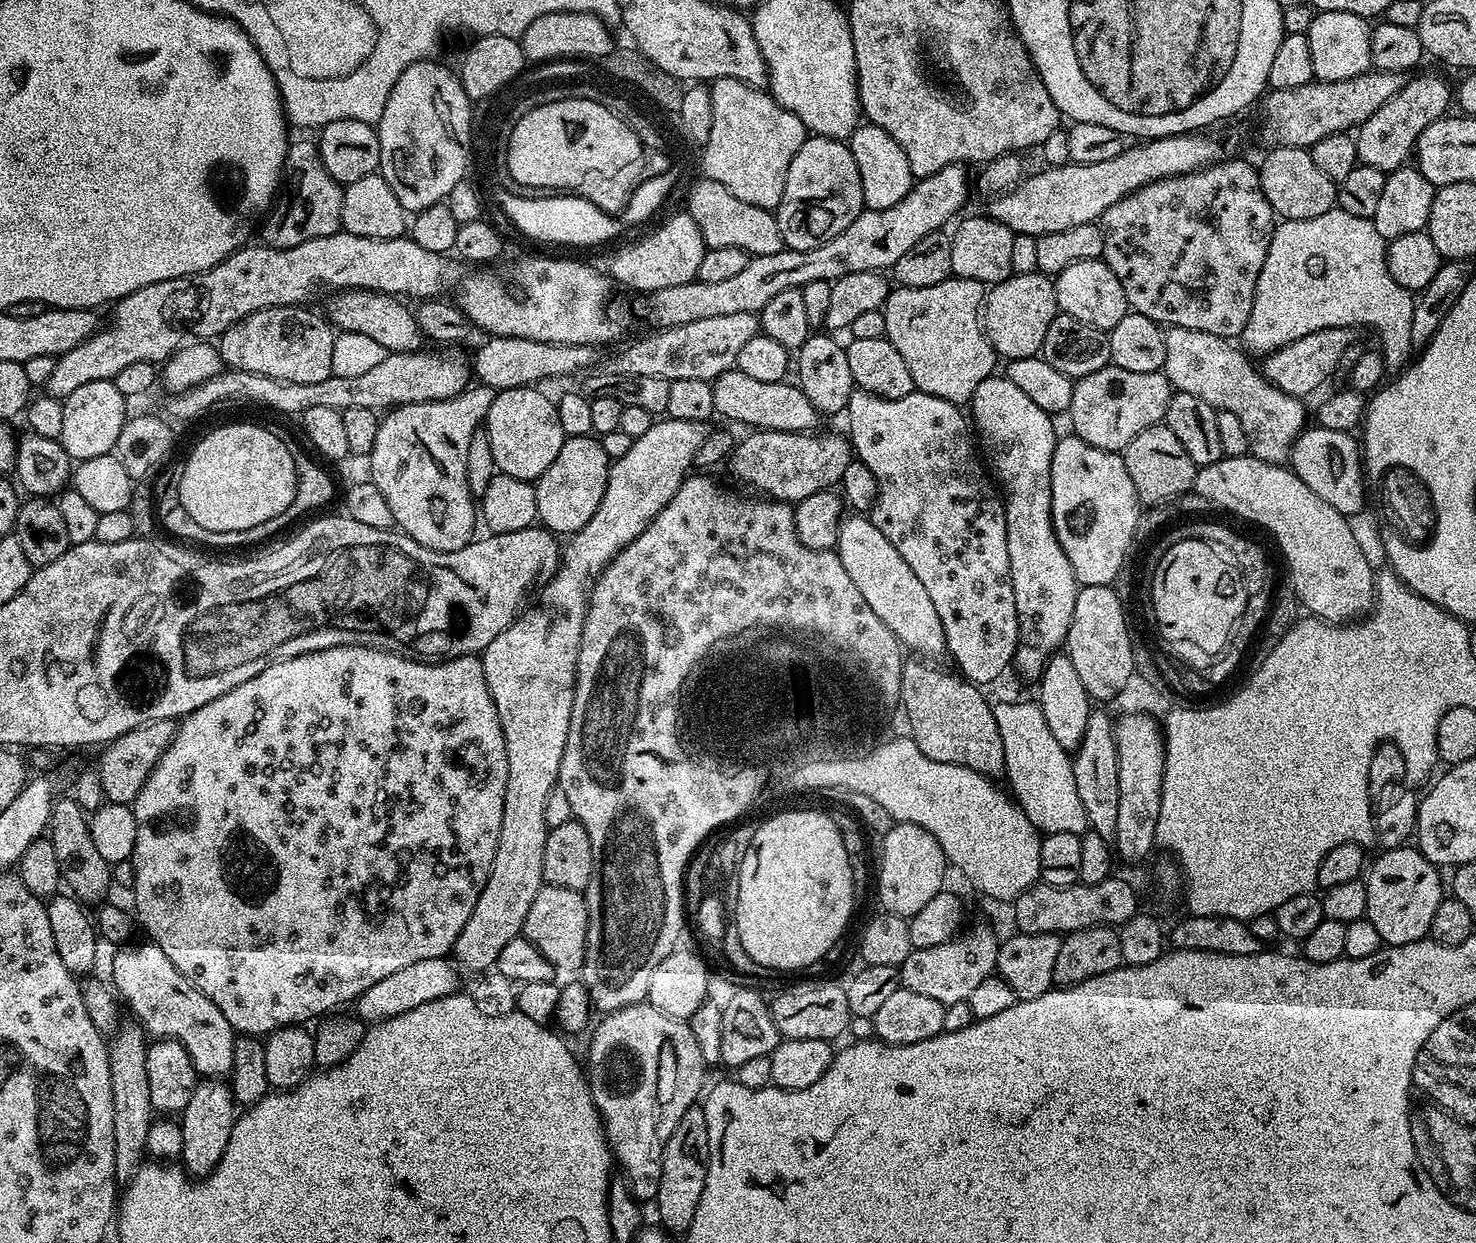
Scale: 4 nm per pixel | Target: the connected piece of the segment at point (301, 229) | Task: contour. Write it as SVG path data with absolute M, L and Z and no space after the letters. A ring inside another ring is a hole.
M293 139L284 159L282 183L267 213L263 243L270 248L293 248L310 242L310 238L326 238L341 231L344 188L326 170L315 139Z

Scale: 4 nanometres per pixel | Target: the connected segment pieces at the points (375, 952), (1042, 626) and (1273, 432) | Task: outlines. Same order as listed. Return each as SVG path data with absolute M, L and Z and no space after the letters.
M334 646L317 652L307 652L289 660L266 666L262 674L254 674L242 686L234 686L226 694L206 702L198 710L179 721L176 736L170 746L162 754L162 758L154 766L150 778L142 786L142 790L132 801L130 807L138 822L138 838L132 851L130 869L136 879L132 888L132 896L136 899L138 924L148 931L147 939L156 944L174 962L174 966L199 992L206 994L222 1014L226 1014L226 1022L230 1022L233 1032L240 1036L267 1037L269 1032L279 1028L304 1026L317 1018L329 1015L339 1004L351 1005L374 982L382 982L382 978L402 970L402 966L411 966L413 962L422 962L424 958L447 957L455 949L458 934L470 922L470 914L474 914L474 906L478 906L478 898L488 881L488 875L494 862L494 854L498 850L498 838L502 834L502 810L506 798L506 778L508 777L508 759L506 758L506 742L502 734L502 726L498 722L498 710L494 706L494 698L490 698L490 690L486 686L486 674L483 663L476 656L454 656L441 659L439 662L421 662L394 652L381 652L379 648L363 648L362 646Z
M993 374L978 382L978 390L974 390L970 401L971 408L970 420L979 447L986 460L988 455L987 463L990 468L992 463L991 471L1004 497L1010 574L1020 623L1020 644L1016 647L1014 668L1026 679L1035 681L1059 649L1056 647L1067 641L1078 591L1070 558L1066 558L1052 525L1050 466L1058 431L1052 425L1053 417L1042 410L1038 402L1022 394L1004 374Z
M1168 328L1164 341L1166 362L1162 371L1176 392L1189 392L1194 394L1194 398L1202 398L1202 402L1217 412L1237 415L1246 430L1251 455L1271 464L1289 463L1294 442L1306 427L1305 401L1301 397L1278 390L1278 386L1271 384L1257 365L1255 368L1247 360L1249 357L1239 347L1236 349L1232 345L1235 343L1231 339L1206 334L1202 330Z

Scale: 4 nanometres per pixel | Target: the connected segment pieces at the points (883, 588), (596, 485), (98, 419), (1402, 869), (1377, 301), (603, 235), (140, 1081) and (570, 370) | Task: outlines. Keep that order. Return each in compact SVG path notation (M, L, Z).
M845 515L840 522L838 543L834 550L840 555L842 566L846 566L846 574L854 578L854 586L858 586L862 598L866 598L870 610L874 610L874 614L878 614L878 618L886 622L888 629L899 638L901 645L909 653L936 658L939 652L945 651L942 618L938 618L938 610L934 610L930 594L926 594L914 570L906 566L902 554L894 550L886 534L882 534L882 530L878 530L878 526L874 526L867 515Z
M595 435L567 437L562 450L558 450L558 458L554 458L554 462L550 462L546 469L546 474L534 482L539 523L553 534L571 534L582 530L582 526L594 518L594 510L598 510L602 494L606 494L609 467L606 450L602 450Z
M116 381L86 382L86 386L74 390L74 394L63 401L62 434L59 442L71 460L79 462L109 455L115 449L118 434L122 434L122 426L130 415L129 401L122 390L118 390Z
M1412 846L1390 848L1379 853L1376 861L1371 861L1366 872L1366 918L1374 922L1381 941L1389 944L1409 944L1428 936L1430 922L1434 922L1434 910L1438 910L1440 901L1445 899L1446 888L1440 885L1437 865L1431 864L1419 850Z
M1337 206L1326 214L1318 214L1318 218L1277 223L1272 232L1266 262L1262 262L1262 274L1258 274L1254 306L1242 333L1243 347L1249 353L1267 354L1306 334L1314 334L1314 330L1337 327L1336 312L1352 312L1353 325L1365 324L1368 328L1377 328L1388 339L1387 351L1392 351L1398 359L1407 361L1408 351L1413 351L1414 348L1410 324L1414 322L1415 306L1413 293L1402 287L1390 274L1388 244L1375 223Z
M502 188L494 190L494 200L509 220L526 236L550 244L568 246L596 246L614 239L622 230L619 217L594 206L576 194L516 195Z
M135 1022L121 1023L108 1044L110 1090L114 1094L114 1174L120 1186L131 1184L146 1160L147 1134L154 1119L150 1081L146 1076L148 1045L144 1029Z
M493 336L476 352L474 376L479 383L493 390L526 388L539 385L539 380L556 380L559 376L583 373L596 360L597 349L590 344L551 344L534 342L530 338Z

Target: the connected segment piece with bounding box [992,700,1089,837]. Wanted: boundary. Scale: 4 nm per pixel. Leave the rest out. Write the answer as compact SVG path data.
M996 702L992 704L992 713L1002 734L1003 775L1008 776L1011 795L1025 812L1026 818L1041 834L1053 832L1083 836L1089 831L1088 819L1082 798L1078 798L1078 786L1074 786L1073 757L1069 749L1058 746L1058 738L1054 738L1039 703Z

